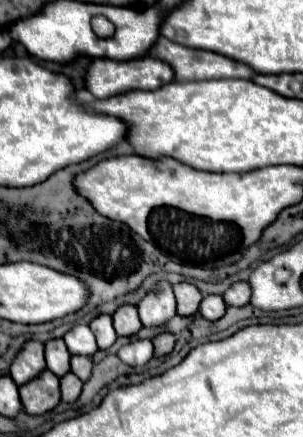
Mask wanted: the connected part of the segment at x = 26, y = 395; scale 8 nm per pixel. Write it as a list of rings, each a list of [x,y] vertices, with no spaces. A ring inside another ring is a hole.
[[[45,370],[27,384],[19,386],[21,404],[29,414],[45,414],[59,404],[59,378]]]

